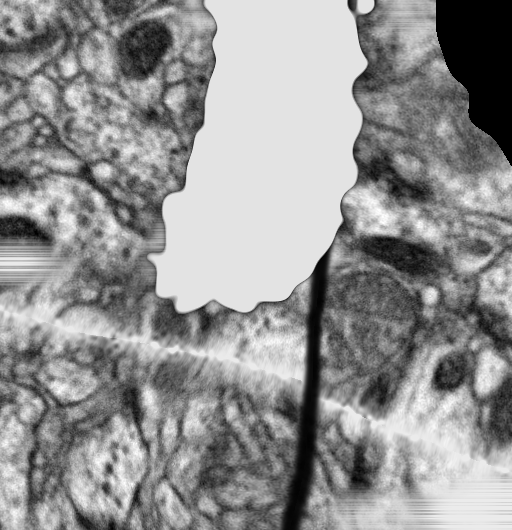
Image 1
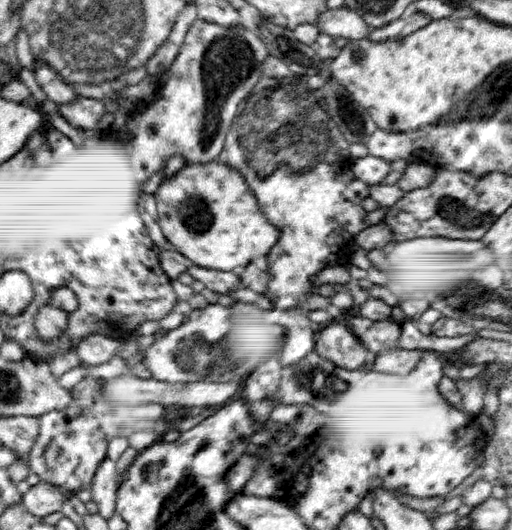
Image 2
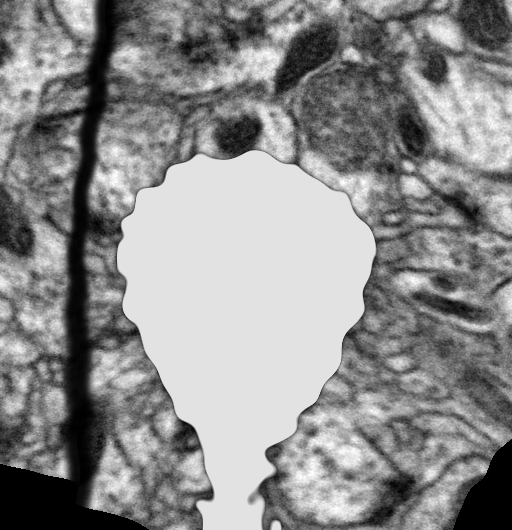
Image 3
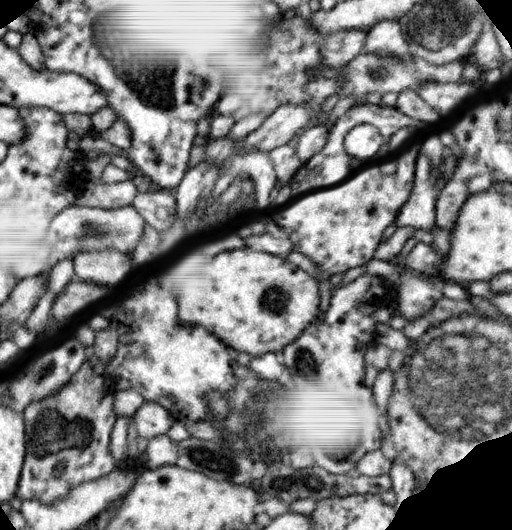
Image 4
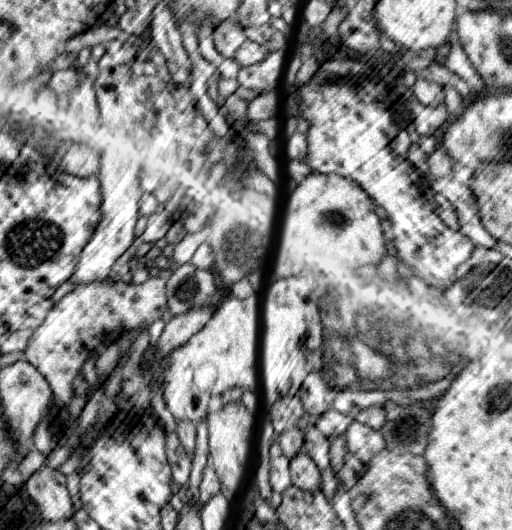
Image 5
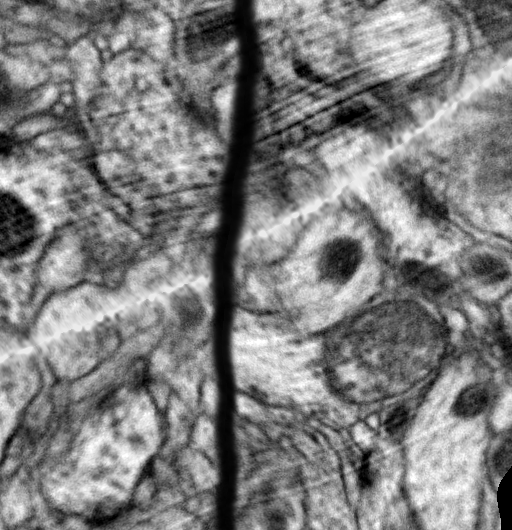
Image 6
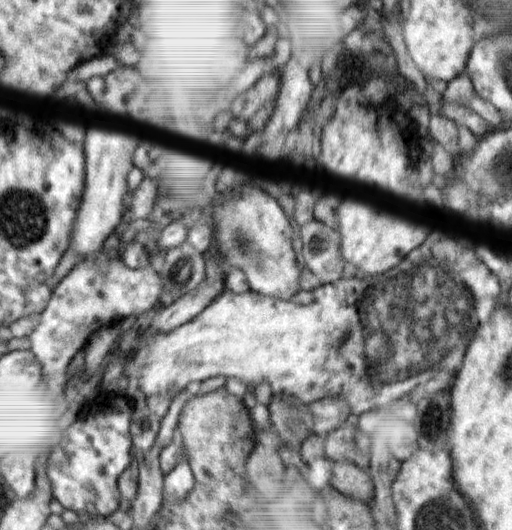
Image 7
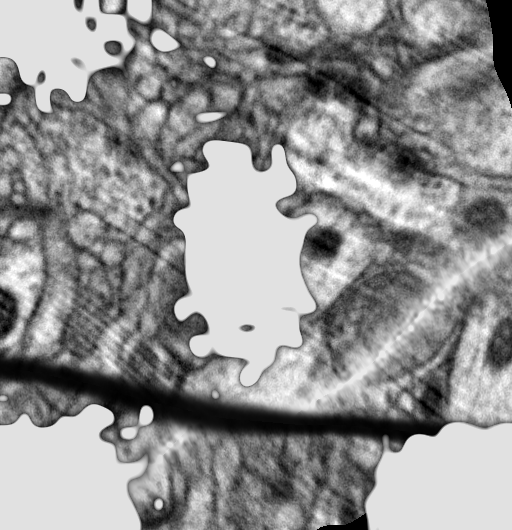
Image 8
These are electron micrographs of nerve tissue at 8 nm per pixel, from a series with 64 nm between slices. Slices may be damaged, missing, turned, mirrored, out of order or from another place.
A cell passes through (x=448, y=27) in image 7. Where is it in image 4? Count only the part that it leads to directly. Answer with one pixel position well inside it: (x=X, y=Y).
(x=493, y=233)

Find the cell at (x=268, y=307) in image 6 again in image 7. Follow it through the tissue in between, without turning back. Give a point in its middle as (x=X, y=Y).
(x=322, y=251)

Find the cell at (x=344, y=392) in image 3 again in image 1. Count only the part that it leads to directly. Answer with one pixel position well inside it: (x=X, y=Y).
(x=169, y=427)

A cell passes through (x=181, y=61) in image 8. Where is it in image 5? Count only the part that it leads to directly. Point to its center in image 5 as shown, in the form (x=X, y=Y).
(x=253, y=13)

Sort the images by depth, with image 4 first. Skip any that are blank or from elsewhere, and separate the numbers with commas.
4, 2, 3, 1, 6, 8, 5, 7

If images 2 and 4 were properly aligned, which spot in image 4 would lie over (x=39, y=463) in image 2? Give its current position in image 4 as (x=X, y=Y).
(x=316, y=29)

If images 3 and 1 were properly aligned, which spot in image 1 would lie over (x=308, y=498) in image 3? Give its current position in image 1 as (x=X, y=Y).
(x=77, y=462)

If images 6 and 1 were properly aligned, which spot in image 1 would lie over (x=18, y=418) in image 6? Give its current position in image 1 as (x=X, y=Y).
(x=35, y=434)

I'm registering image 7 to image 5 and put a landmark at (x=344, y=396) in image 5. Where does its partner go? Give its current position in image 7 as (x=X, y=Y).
(x=383, y=392)

